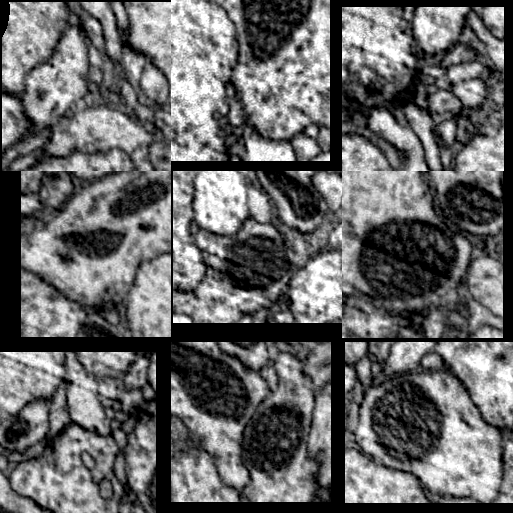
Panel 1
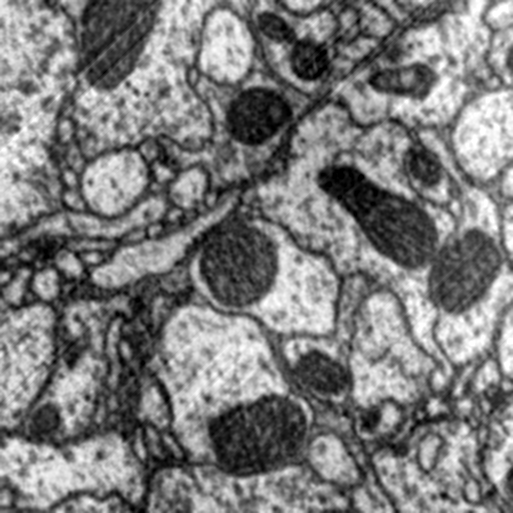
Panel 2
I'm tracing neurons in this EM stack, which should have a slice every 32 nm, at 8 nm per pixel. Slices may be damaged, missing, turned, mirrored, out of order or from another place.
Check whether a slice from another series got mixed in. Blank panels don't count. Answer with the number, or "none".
none

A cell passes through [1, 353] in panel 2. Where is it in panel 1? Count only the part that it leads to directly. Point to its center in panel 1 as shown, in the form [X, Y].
[19, 15]

